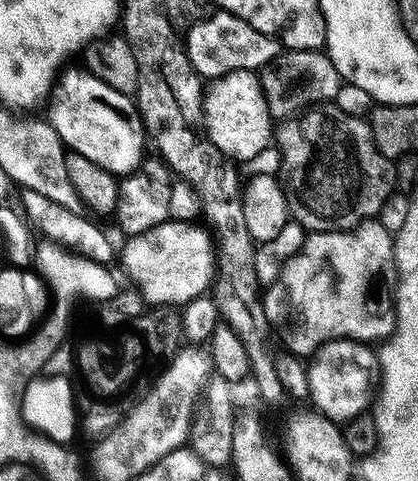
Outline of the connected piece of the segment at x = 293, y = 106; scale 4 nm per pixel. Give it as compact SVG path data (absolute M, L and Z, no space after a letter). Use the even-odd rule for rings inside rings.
M283 50L260 72L262 92L268 101L268 113L271 120L295 118L299 113L315 106L334 101L338 90L344 87L344 81L332 65L325 50L320 51L288 51Z

